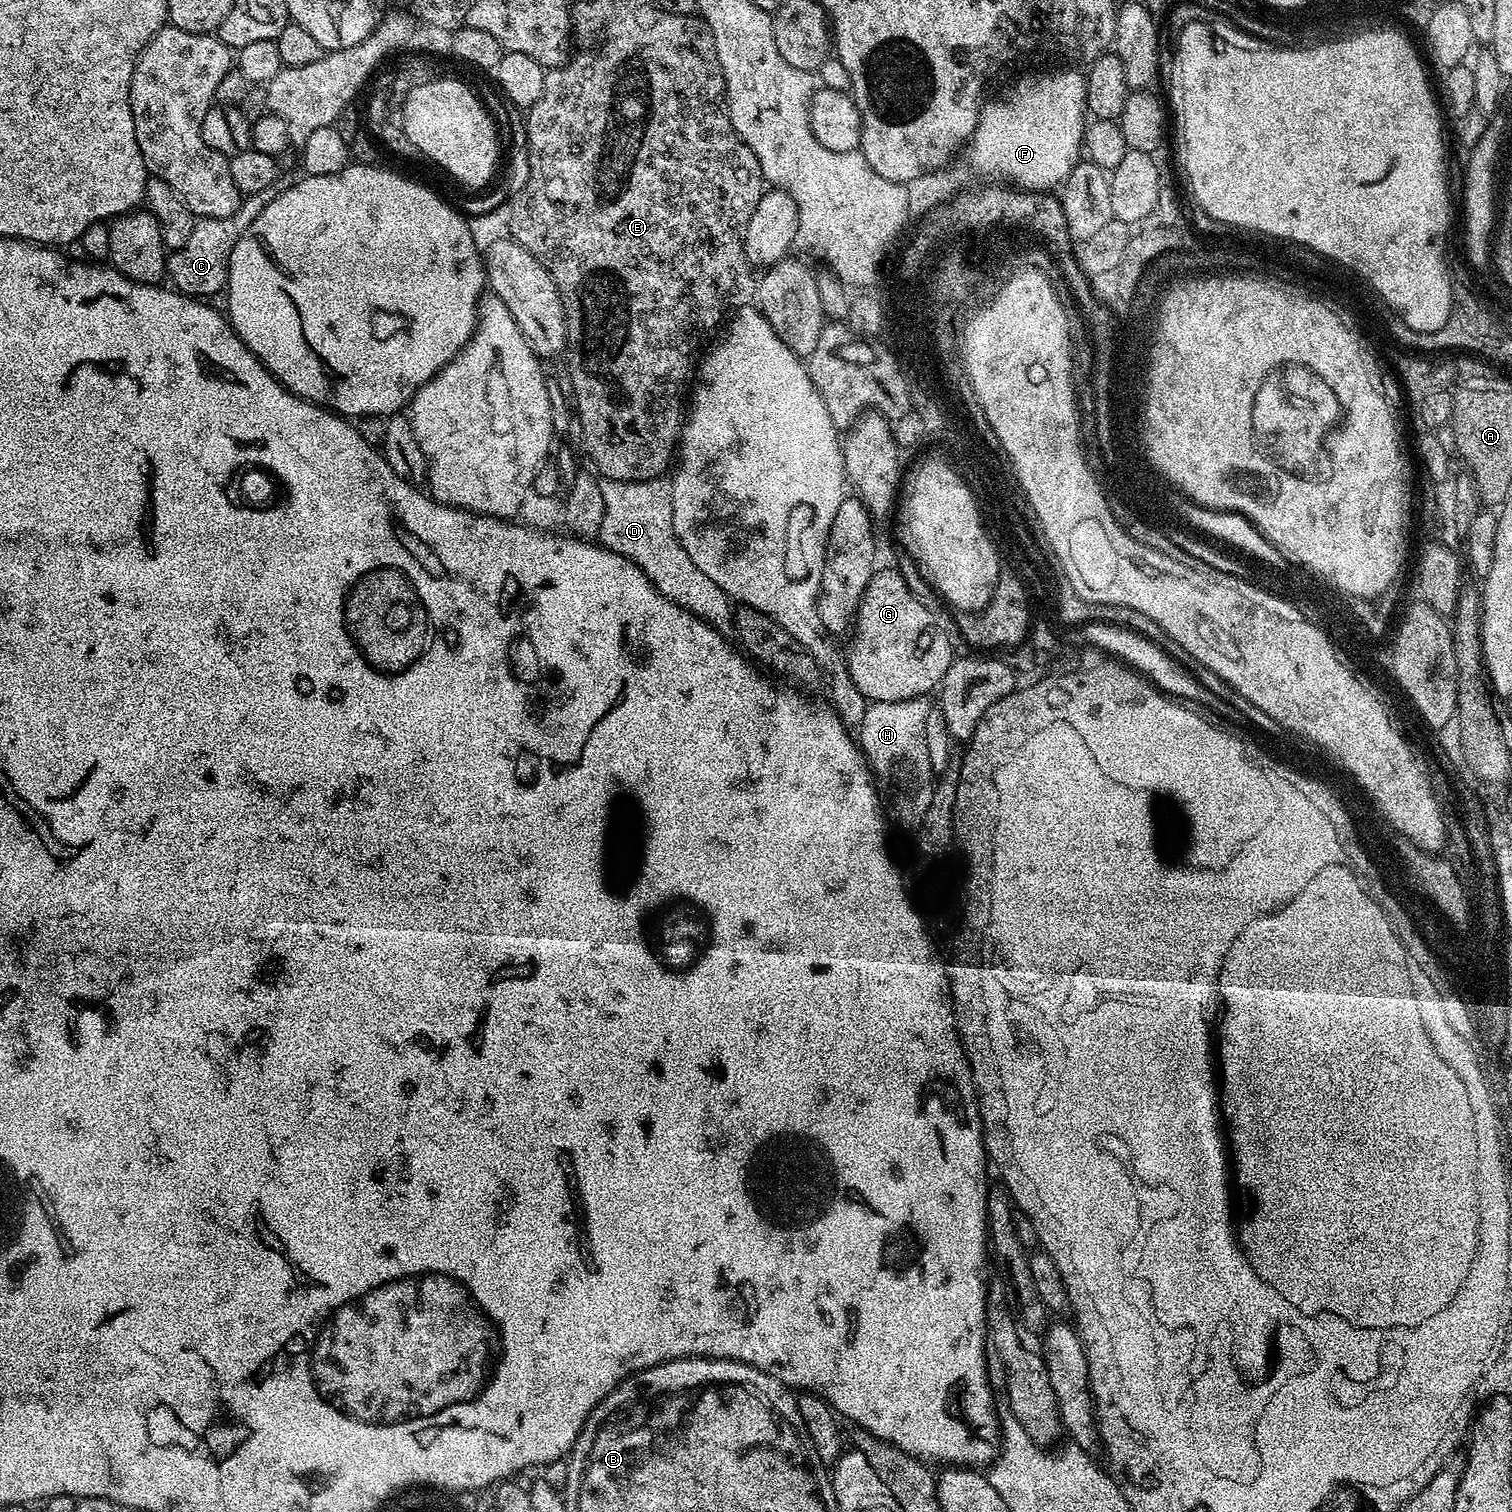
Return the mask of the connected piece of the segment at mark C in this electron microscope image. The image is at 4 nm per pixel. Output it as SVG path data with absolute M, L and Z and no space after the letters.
M288 174L281 175L275 184L266 186L266 190L245 195L234 214L226 218L197 219L194 230L190 230L190 238L186 238L186 244L167 257L166 276L169 281L172 279L171 287L193 298L212 298L208 296L215 292L223 293L228 283L230 254L238 238L242 238L250 222L254 222L254 218L258 218L258 214L262 214L262 210L266 210L266 206L270 206L270 202L274 202L274 198L278 198L278 194L285 192L293 182L293 177L288 177Z

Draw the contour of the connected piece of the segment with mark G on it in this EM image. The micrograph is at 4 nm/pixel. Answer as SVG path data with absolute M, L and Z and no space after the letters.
M883 568L872 573L856 611L854 631L851 633L852 645L848 652L846 648L848 673L850 678L854 678L854 686L858 686L864 699L869 702L927 697L930 692L935 693L940 688L944 675L953 662L952 640L944 633L939 618L912 593L907 578L896 568Z

